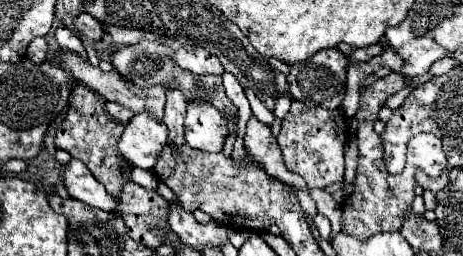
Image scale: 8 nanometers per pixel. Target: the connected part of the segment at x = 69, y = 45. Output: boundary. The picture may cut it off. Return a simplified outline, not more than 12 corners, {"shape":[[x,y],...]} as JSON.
{"shape":[[56,29],[56,43],[64,51],[78,51],[86,59],[82,41],[70,29]]}

